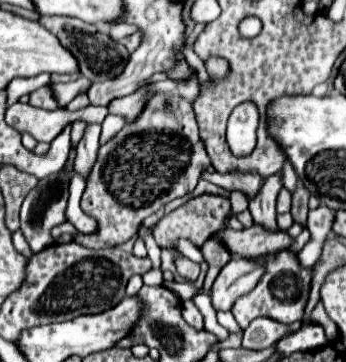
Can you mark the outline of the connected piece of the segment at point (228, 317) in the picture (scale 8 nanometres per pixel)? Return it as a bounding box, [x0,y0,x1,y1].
[217,313,241,333]

